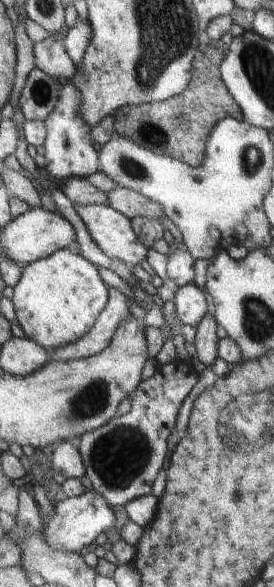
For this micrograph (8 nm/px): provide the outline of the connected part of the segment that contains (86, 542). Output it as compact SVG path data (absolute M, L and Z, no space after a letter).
M96 489L86 492L83 496L68 497L67 500L58 503L54 510L55 512L43 515L45 524L47 524L44 540L53 550L60 552L80 553L83 548L91 546L101 534L111 530L117 524L117 516L109 500Z

